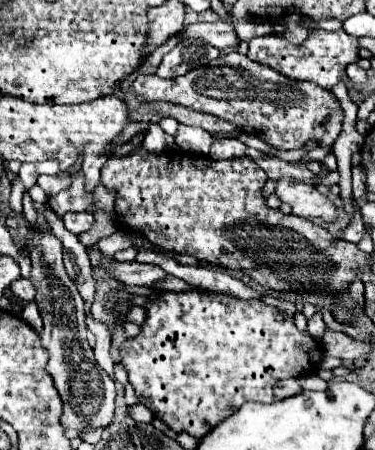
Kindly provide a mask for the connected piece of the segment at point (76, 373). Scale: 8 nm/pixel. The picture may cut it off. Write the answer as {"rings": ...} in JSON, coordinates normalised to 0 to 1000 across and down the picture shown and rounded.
{"rings":[[[88,504],[67,544],[77,549],[77,571],[88,584],[83,598],[83,624],[93,633],[99,647],[99,678],[120,718],[120,731],[109,740],[109,767],[125,776],[131,784],[131,802],[125,802],[125,829],[136,833],[147,864],[163,878],[168,891],[168,922],[163,922],[163,944],[173,953],[200,953],[200,958],[227,958],[232,949],[243,953],[280,953],[301,940],[301,913],[307,913],[307,851],[296,847],[296,838],[269,820],[269,811],[253,802],[248,793],[248,776],[232,762],[232,722],[227,722],[227,696],[221,696],[221,664],[205,651],[200,629],[184,620],[184,611],[173,607],[168,593],[168,576],[163,576],[163,540],[157,531],[136,518],[136,513],[115,513],[104,504]]]}

